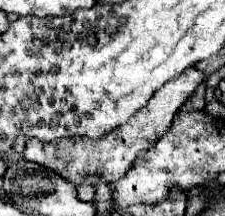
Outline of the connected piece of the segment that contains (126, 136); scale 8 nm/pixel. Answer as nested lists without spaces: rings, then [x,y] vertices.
[[[191,67],[183,71],[183,75],[175,77],[173,81],[163,85],[159,91],[155,91],[151,101],[147,101],[147,105],[139,109],[139,113],[135,113],[127,125],[119,125],[119,129],[113,129],[111,133],[103,137],[63,137],[59,141],[31,139],[25,143],[23,155],[27,161],[35,161],[39,165],[53,169],[75,187],[81,183],[83,177],[87,177],[91,185],[95,185],[99,177],[103,177],[105,181],[119,181],[119,177],[123,177],[123,173],[131,169],[137,155],[143,149],[149,149],[151,141],[155,141],[159,133],[167,133],[167,129],[171,129],[171,121],[175,113],[187,101],[187,97],[191,97],[193,91],[203,83],[203,79],[205,79],[203,71],[199,71],[197,67]]]

